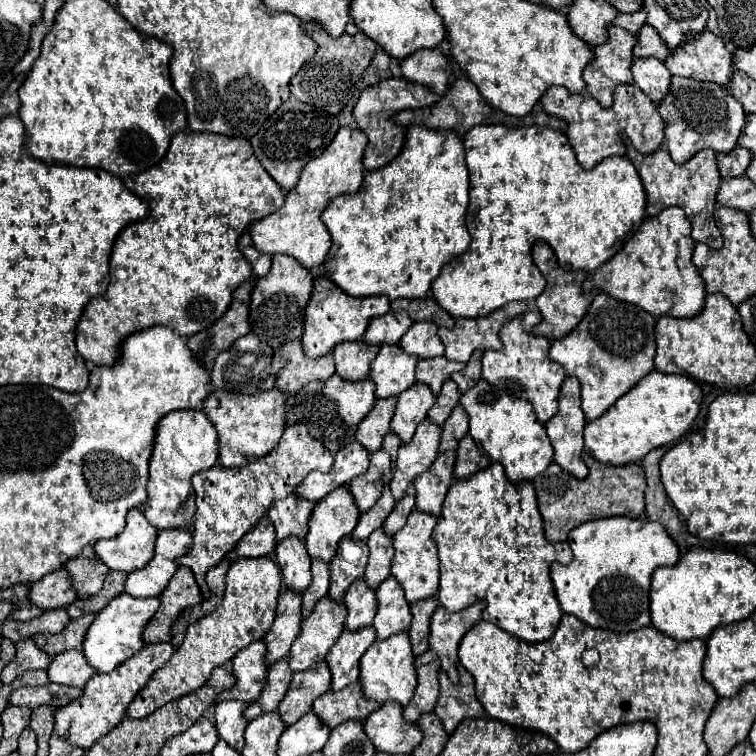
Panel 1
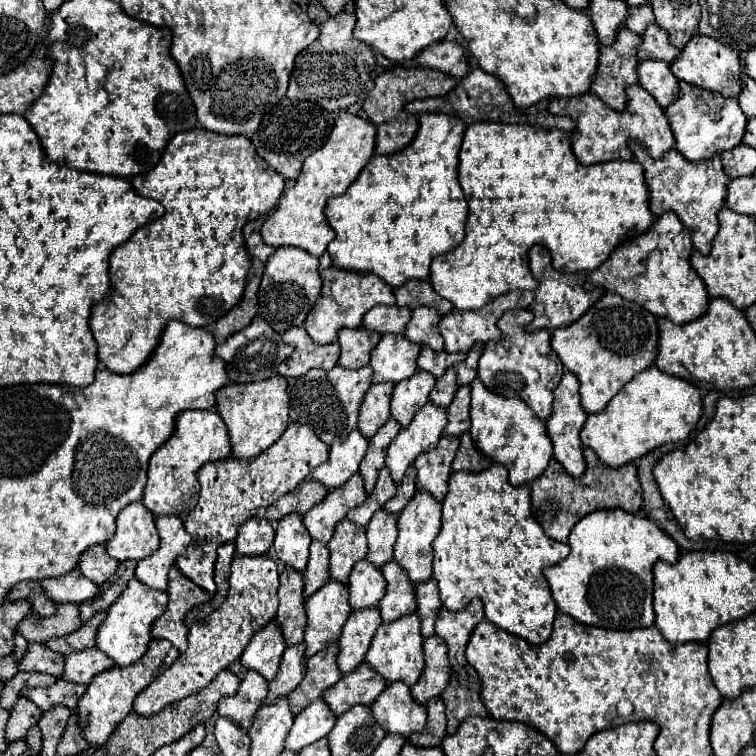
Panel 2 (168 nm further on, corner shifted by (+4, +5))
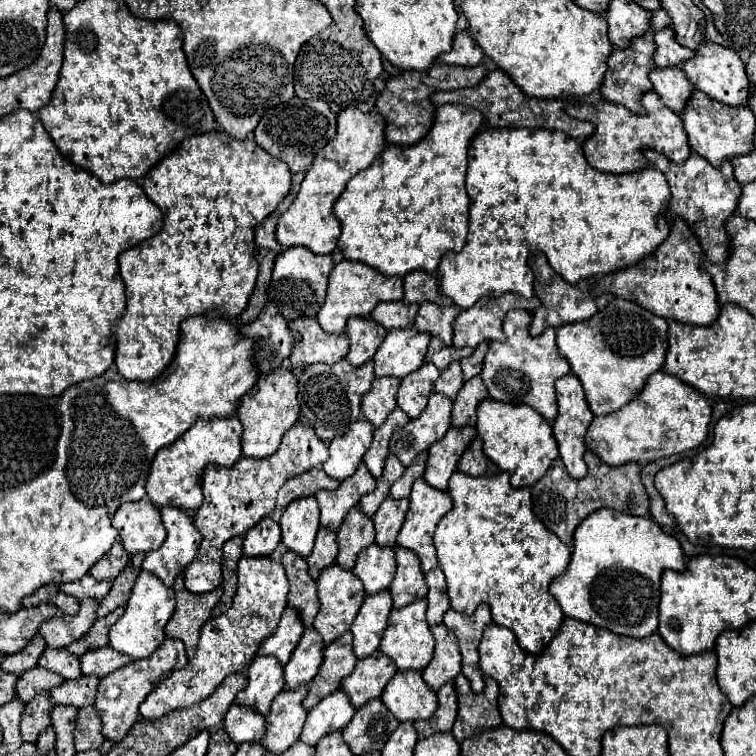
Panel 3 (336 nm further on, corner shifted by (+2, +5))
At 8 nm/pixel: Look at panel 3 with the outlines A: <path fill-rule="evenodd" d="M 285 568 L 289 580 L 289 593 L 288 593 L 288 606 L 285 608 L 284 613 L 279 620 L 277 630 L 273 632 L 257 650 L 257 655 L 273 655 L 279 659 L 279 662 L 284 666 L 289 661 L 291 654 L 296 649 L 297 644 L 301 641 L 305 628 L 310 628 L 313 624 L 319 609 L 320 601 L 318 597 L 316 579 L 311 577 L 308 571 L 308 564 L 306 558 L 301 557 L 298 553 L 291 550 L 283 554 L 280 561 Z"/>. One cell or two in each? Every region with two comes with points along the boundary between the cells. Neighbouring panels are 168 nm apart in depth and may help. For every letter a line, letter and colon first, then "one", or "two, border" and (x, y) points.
A: two, border (288, 606), (293, 606), (298, 610), (300, 619), (306, 627)

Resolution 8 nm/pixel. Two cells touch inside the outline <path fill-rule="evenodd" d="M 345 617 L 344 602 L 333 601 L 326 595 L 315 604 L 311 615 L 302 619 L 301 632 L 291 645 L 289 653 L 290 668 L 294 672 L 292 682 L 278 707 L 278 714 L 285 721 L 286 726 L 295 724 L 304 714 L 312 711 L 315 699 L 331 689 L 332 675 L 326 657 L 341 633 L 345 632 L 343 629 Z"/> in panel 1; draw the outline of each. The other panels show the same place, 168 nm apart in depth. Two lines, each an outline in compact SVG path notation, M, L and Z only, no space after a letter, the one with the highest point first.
M324 596L315 604L313 612L302 619L301 632L289 653L292 672L302 672L326 661L327 654L344 633L346 606Z
M326 661L316 666L295 672L288 693L278 707L278 714L285 721L285 725L293 725L304 714L312 711L313 702L331 689L332 675Z

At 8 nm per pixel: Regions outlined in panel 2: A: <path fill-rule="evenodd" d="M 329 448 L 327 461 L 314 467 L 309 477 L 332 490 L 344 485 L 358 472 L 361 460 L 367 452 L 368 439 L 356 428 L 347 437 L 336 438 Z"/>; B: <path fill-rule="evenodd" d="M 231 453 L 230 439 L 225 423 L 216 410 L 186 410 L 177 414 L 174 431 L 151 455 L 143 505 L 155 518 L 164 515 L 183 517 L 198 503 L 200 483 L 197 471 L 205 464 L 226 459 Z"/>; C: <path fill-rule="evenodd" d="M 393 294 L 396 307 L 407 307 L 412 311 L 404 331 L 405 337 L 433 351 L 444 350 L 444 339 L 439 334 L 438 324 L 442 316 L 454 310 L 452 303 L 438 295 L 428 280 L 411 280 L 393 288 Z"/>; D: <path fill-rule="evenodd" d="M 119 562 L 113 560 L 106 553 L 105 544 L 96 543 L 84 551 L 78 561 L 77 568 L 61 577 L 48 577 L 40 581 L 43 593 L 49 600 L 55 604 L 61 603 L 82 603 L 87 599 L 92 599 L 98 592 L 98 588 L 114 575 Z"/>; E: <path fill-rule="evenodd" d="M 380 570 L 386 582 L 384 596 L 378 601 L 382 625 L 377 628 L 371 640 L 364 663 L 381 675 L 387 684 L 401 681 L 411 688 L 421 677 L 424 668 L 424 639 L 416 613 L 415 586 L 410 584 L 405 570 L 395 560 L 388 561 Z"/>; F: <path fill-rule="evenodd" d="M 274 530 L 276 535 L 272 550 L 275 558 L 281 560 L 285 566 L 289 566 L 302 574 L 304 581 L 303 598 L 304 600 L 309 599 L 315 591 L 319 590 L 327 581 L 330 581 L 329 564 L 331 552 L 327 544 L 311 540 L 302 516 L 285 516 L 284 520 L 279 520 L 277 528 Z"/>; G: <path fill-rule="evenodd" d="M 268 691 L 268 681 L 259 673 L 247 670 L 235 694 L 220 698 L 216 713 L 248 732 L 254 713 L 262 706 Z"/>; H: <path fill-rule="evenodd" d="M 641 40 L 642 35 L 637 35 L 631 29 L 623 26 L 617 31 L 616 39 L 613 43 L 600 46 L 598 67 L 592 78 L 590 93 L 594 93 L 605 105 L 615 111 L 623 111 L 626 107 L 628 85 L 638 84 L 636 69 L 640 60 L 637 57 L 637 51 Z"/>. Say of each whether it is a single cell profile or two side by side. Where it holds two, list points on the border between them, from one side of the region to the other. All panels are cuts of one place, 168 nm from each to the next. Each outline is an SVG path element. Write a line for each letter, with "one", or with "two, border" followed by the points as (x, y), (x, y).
A: one
B: one
C: two, border (412, 311), (417, 306), (429, 306), (434, 308), (441, 316)
D: two, border (76, 568), (87, 578), (98, 587)
E: two, border (415, 613), (399, 616), (391, 623), (382, 624)
F: two, border (312, 540), (309, 546), (306, 566), (301, 573)
G: one
H: one

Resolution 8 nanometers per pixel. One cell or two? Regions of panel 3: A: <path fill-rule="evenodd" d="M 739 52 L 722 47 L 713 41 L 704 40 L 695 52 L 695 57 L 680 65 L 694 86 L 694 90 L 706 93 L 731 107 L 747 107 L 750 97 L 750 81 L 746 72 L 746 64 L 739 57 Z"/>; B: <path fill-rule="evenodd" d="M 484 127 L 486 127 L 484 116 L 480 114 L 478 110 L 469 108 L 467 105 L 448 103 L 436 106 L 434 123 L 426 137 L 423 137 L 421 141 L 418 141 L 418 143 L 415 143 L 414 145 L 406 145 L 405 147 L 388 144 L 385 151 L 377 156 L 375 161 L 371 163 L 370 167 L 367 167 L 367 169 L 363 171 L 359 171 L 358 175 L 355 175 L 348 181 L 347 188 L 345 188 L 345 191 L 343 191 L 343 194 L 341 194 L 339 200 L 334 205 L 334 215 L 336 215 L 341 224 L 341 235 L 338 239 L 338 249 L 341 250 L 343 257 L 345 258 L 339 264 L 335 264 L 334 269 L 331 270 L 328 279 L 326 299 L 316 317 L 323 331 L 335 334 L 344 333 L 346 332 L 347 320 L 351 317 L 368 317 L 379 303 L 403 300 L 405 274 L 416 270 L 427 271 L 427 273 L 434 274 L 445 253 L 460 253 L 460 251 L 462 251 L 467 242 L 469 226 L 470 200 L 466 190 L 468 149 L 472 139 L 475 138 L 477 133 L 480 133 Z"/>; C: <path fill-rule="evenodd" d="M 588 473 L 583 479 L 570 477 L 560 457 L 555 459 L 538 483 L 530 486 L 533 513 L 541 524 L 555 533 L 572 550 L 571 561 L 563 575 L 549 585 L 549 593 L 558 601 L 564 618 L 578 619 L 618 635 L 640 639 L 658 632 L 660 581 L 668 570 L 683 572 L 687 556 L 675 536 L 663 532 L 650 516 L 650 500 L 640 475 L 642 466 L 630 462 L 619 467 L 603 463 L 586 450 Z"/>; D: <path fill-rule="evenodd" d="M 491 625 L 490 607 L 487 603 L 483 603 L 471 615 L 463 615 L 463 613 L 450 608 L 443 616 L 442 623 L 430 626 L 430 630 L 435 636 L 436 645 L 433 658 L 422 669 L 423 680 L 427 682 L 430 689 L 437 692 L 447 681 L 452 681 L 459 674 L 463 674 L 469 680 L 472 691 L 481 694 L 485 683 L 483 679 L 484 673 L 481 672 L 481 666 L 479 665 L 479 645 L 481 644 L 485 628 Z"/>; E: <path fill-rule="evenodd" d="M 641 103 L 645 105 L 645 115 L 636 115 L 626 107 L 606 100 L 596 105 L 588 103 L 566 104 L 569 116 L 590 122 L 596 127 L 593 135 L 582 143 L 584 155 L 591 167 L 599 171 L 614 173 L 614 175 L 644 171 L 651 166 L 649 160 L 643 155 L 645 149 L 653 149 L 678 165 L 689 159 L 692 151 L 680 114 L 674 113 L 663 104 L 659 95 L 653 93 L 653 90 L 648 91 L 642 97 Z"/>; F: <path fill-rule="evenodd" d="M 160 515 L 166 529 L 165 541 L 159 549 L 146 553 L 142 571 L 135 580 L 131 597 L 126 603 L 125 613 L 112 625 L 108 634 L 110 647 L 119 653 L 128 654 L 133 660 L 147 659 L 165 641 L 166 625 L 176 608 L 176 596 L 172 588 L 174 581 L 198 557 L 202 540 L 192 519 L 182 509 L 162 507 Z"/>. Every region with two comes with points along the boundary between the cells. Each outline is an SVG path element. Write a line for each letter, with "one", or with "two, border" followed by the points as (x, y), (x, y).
A: one
B: two, border (344, 260), (352, 259), (364, 262), (383, 274), (389, 276), (396, 274), (403, 277)
C: two, border (649, 516), (634, 515), (608, 507), (601, 507), (591, 512), (574, 529), (571, 548)
D: two, border (442, 623), (457, 639), (462, 673)
E: one
F: two, border (142, 570), (153, 572), (171, 587)

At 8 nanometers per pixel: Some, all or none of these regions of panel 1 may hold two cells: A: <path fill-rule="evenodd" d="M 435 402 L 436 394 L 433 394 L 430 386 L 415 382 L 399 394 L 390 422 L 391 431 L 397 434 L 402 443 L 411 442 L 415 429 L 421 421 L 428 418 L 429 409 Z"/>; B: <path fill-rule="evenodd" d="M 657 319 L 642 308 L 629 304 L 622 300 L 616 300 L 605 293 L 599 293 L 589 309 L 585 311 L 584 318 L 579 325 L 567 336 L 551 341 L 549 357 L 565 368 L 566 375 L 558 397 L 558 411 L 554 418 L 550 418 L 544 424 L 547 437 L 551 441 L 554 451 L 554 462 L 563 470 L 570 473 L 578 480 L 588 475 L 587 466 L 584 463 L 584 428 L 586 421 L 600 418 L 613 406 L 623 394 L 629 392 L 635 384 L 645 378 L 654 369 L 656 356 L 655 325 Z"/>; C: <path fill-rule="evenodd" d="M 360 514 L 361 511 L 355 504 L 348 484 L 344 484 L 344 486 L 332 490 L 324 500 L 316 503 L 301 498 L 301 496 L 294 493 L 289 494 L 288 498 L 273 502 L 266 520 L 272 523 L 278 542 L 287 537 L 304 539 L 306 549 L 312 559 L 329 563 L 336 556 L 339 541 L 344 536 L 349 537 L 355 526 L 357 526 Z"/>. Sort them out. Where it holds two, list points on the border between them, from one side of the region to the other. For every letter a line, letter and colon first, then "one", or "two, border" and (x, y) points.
A: one
B: two, border (567, 376), (574, 375), (578, 379), (581, 409), (586, 420)
C: two, border (316, 503), (308, 517), (308, 528), (304, 538)

